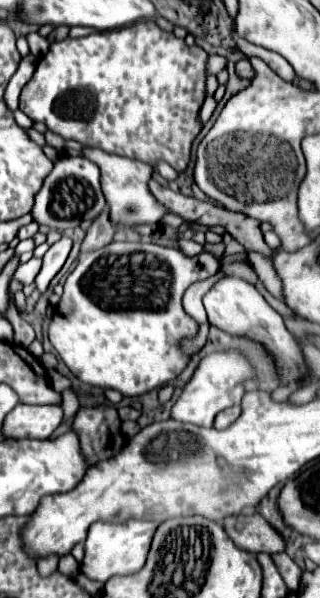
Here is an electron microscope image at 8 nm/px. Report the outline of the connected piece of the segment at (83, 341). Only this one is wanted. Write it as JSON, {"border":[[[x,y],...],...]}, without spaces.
{"border":[[[111,242],[99,250],[81,252],[75,270],[65,280],[65,292],[51,318],[49,340],[81,382],[105,390],[113,388],[123,396],[141,396],[175,380],[187,366],[189,358],[179,354],[179,342],[181,338],[195,336],[197,324],[187,320],[181,298],[191,284],[215,276],[219,268],[221,262],[209,252],[189,258],[181,250],[163,248],[153,242]]]}

